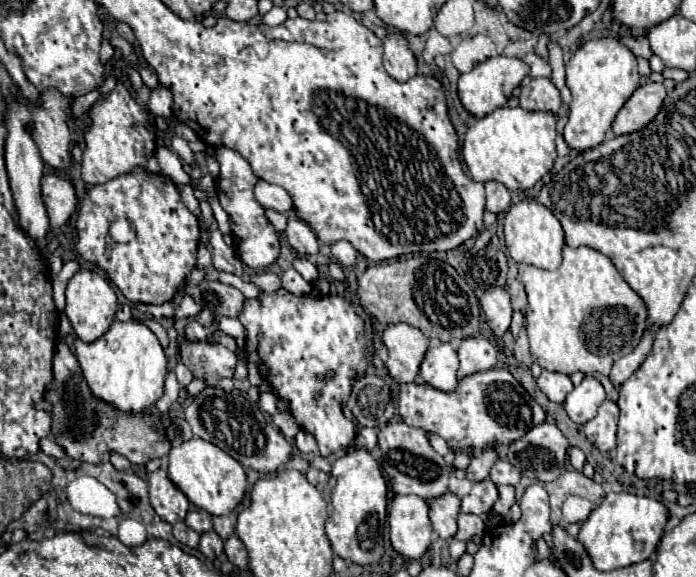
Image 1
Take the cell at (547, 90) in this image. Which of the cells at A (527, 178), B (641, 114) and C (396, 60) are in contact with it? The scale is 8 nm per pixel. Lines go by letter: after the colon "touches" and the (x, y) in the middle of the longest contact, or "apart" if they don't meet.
A: touches (537, 110)
B: apart
C: apart

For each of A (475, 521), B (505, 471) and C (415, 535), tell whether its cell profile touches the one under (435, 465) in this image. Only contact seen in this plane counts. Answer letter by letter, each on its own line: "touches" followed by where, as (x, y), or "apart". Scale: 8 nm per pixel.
A: apart
B: apart
C: touches (413, 494)

